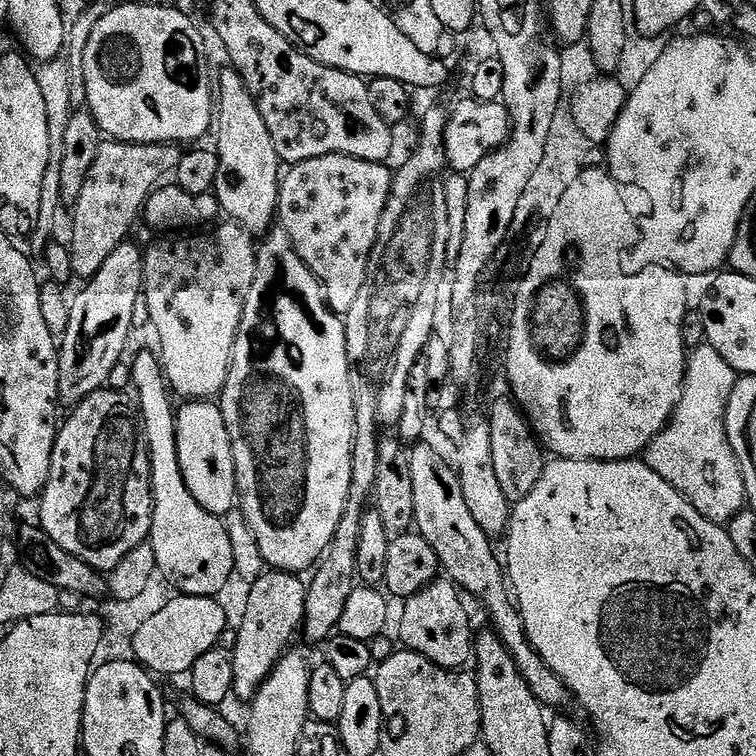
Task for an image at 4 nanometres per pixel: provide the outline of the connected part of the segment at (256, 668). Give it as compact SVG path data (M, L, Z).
M268 570L263 576L252 581L246 616L236 628L238 644L232 651L232 691L235 699L252 701L265 678L276 668L276 663L293 647L292 639L298 636L304 622L304 607L308 597L308 584L300 580L303 579L295 572Z

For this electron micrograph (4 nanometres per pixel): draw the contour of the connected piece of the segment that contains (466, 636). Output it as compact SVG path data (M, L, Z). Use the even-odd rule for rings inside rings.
M437 578L403 601L404 613L400 616L400 640L405 649L420 652L430 662L443 668L460 670L474 656L474 631L464 609L465 597L451 579Z

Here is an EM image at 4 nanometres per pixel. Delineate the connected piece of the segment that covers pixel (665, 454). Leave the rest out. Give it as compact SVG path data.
M707 346L702 348L691 349L690 355L687 357L687 368L685 370L684 389L681 392L681 400L678 402L676 409L673 410L673 414L668 420L668 424L665 425L663 430L649 442L647 448L642 453L642 459L645 464L650 466L650 470L654 470L654 474L658 474L658 478L662 478L662 482L666 482L674 491L678 494L682 494L686 498L686 502L690 502L690 506L694 506L694 510L698 510L698 514L702 514L710 522L715 524L726 526L730 521L746 508L746 486L744 485L744 479L742 478L742 470L738 466L738 458L734 454L734 450L730 446L728 441L728 435L726 434L726 406L728 405L728 399L730 394L734 390L738 379L738 374L734 369L726 362L726 358L722 358L722 354L718 354L718 350L709 348Z

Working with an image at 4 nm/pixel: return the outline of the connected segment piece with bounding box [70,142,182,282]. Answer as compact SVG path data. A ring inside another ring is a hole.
M104 142L101 143L98 150L98 158L94 158L94 166L90 166L90 178L86 178L86 186L82 188L82 194L78 196L78 202L71 209L72 212L72 240L70 239L70 251L72 254L72 271L78 277L81 276L81 281L87 282L92 279L94 274L98 274L98 270L102 270L102 262L106 262L106 258L110 258L110 254L114 254L114 250L118 250L118 246L125 243L129 239L130 233L137 227L138 221L141 219L144 211L144 204L152 195L154 189L161 183L163 176L171 177L176 171L178 162L180 161L182 152L177 145L174 144L122 144L119 142Z

